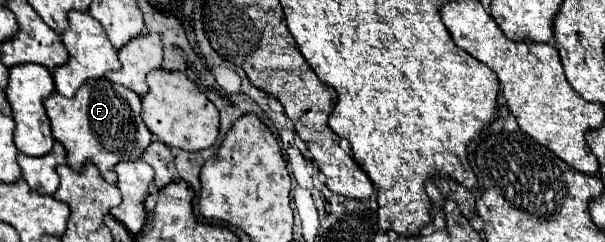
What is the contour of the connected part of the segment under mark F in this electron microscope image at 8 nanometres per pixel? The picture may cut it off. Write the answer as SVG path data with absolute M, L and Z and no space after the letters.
M107 79L85 81L71 99L51 93L43 99L43 107L51 121L55 141L67 151L67 165L71 169L81 169L89 161L109 183L117 181L113 167L119 161L139 159L153 137L141 119L141 97Z

